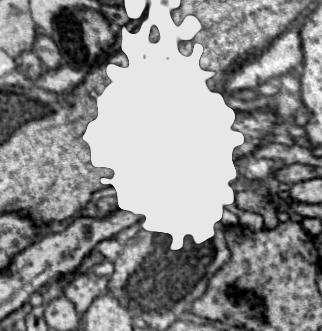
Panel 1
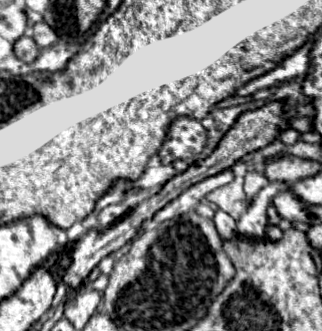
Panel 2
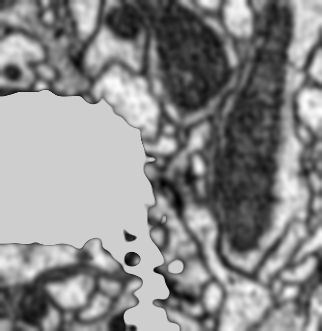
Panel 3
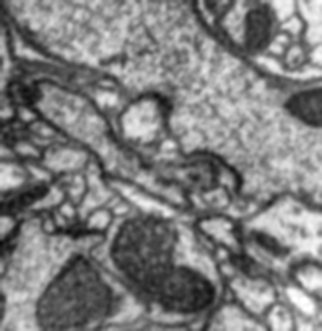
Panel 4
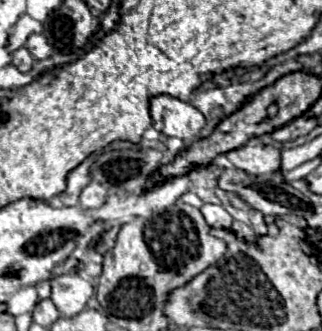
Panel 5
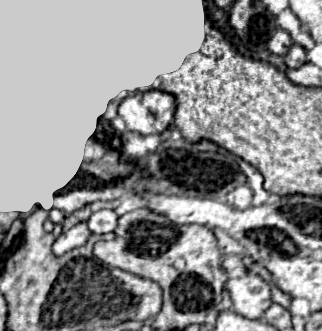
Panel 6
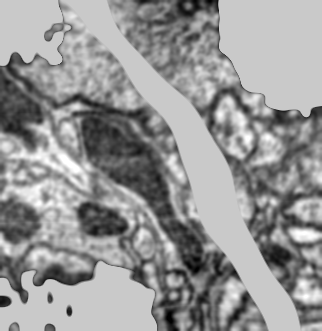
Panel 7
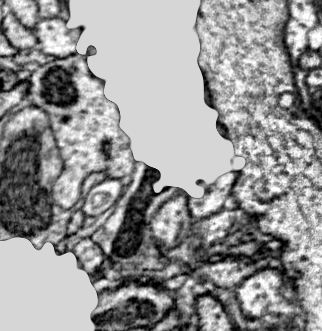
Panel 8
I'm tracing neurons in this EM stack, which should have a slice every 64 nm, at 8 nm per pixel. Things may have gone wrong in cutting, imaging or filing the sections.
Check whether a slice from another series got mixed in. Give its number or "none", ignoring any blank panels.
3

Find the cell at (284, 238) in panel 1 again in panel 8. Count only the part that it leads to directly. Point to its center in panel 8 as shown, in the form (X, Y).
(24, 227)

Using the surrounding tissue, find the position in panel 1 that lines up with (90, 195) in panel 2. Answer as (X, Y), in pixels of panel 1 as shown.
(82, 185)

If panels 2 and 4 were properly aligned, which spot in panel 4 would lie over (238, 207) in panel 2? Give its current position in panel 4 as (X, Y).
(85, 205)

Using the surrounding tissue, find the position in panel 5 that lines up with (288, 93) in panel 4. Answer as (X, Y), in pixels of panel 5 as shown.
(27, 101)

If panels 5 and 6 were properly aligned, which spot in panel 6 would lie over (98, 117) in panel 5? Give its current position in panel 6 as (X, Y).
(224, 125)

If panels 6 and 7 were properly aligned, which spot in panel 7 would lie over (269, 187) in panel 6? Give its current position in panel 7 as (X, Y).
(57, 109)

